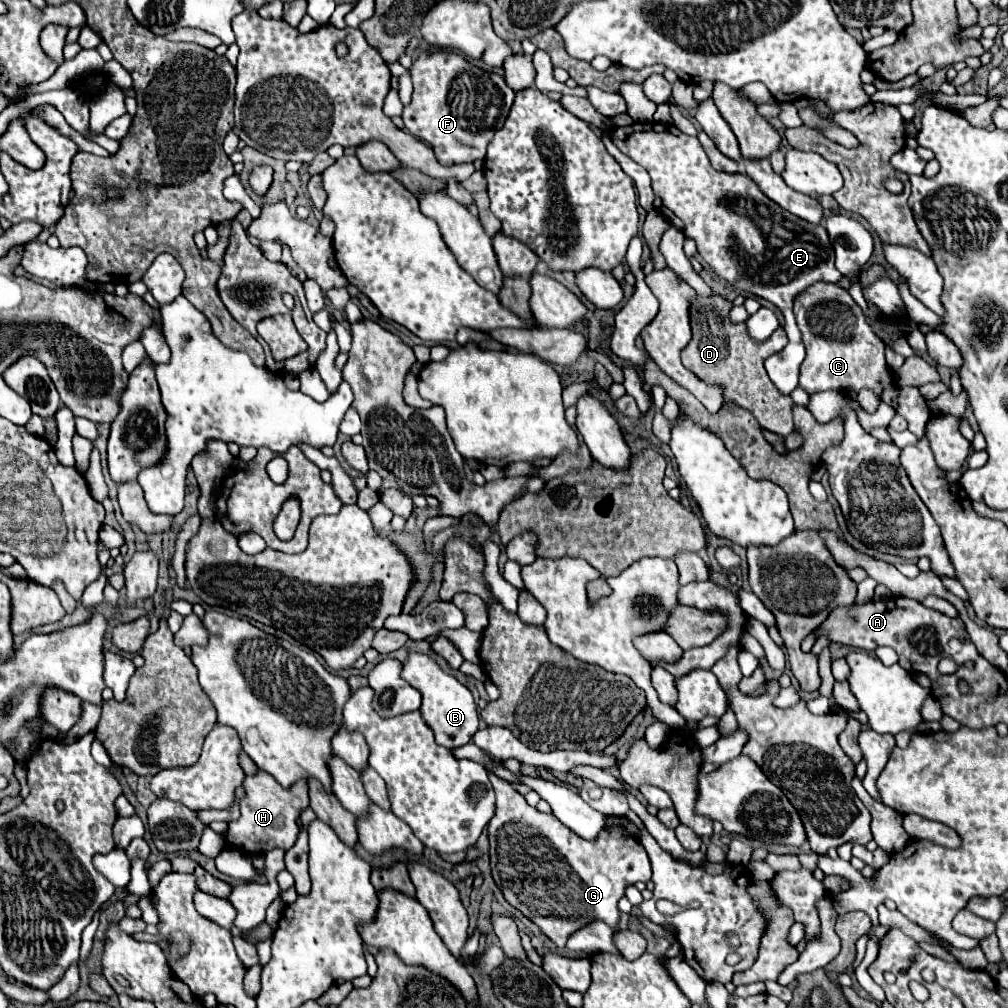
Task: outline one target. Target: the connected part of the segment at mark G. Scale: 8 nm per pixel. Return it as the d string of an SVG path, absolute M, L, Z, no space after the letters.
M491 776L493 790L497 794L497 810L489 824L489 842L491 842L491 870L495 884L501 888L505 900L523 912L531 922L535 922L541 932L555 942L557 948L563 948L567 938L589 924L591 920L603 920L607 926L617 928L619 908L617 902L623 898L625 888L635 882L651 880L651 864L645 848L639 844L637 836L627 836L621 828L605 826L595 840L581 840L565 824L561 824L553 814L543 814L537 808L529 806L525 798L513 790L505 780Z

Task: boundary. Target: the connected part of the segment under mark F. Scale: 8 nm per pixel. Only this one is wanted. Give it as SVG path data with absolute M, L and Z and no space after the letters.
M451 50L421 52L413 60L409 72L399 76L399 96L401 102L407 104L401 114L405 128L415 138L433 146L441 164L461 164L485 158L489 140L503 126L513 106L515 92L505 84L503 76L477 68Z

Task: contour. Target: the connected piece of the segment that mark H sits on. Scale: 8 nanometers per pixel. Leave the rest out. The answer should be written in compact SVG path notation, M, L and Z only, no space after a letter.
M257 770L257 774L245 776L243 790L245 790L245 796L239 802L241 818L235 822L229 822L229 834L223 836L227 846L245 850L249 854L267 854L267 850L271 848L289 850L299 836L297 816L301 814L301 810L309 806L307 782L299 780L291 788L283 788L267 772Z

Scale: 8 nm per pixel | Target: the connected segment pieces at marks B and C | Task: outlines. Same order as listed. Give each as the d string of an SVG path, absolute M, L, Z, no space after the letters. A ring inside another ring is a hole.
M411 652L407 656L407 660L403 662L401 678L405 682L409 682L415 690L421 692L421 696L423 696L421 716L423 716L425 724L433 730L433 736L441 746L457 748L457 746L463 746L463 744L471 742L473 734L477 732L479 714L477 714L473 694L471 694L471 690L467 686L463 686L449 672L441 670L439 664L431 656L419 654L419 652Z
M815 282L795 296L793 314L807 352L799 376L799 386L807 394L833 388L871 388L875 394L881 394L881 382L893 382L893 372L885 362L885 344L873 334L861 308L845 288L827 282ZM839 328L843 328L843 334Z

